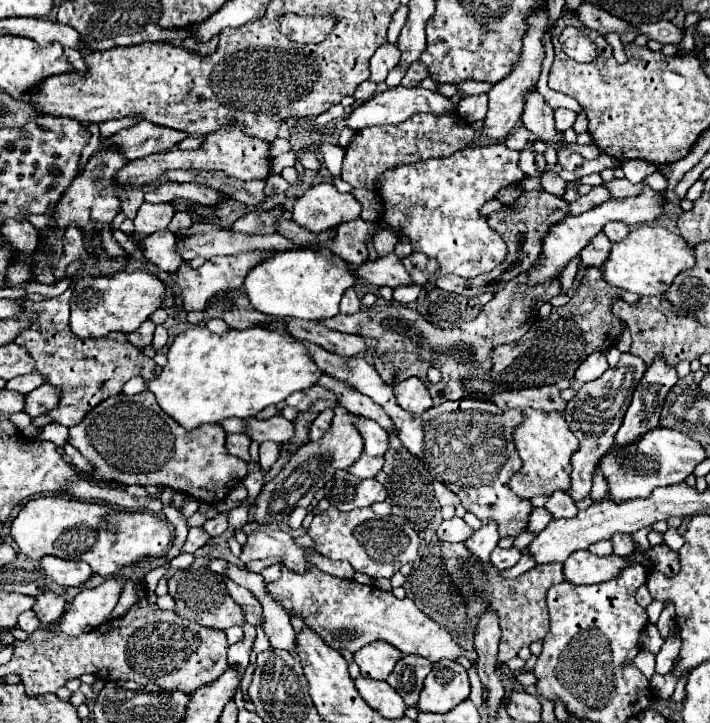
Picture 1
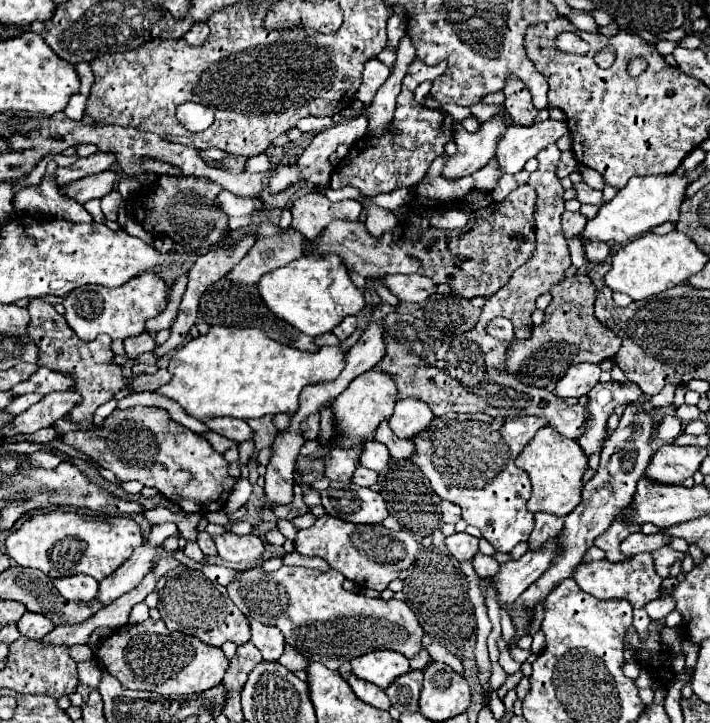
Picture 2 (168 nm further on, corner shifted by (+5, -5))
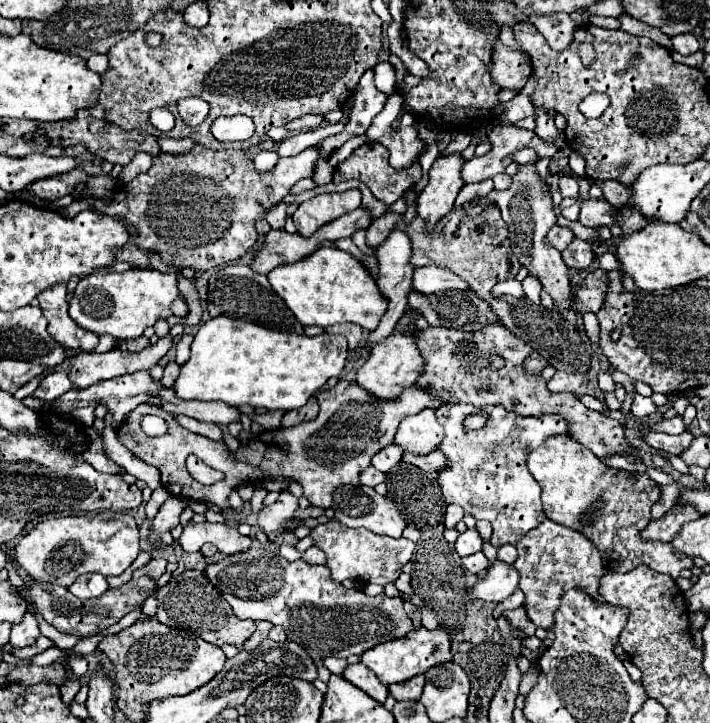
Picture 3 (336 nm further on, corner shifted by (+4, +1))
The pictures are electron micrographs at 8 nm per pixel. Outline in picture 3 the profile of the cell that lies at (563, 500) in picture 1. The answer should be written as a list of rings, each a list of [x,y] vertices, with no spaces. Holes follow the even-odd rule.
[[[544,520],[538,530],[530,530],[530,534],[522,536],[516,544],[518,560],[514,568],[520,574],[518,588],[526,594],[524,608],[528,618],[538,628],[552,628],[554,626],[554,612],[560,606],[560,598],[570,588],[584,590],[586,594],[598,596],[598,582],[606,574],[598,548],[584,538],[584,534],[558,526],[556,522]]]

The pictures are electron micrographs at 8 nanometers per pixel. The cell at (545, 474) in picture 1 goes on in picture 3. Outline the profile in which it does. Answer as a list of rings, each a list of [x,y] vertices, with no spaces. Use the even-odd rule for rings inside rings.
[[[562,436],[548,438],[538,450],[532,450],[528,456],[528,468],[542,488],[542,506],[546,518],[582,532],[600,550],[604,566],[608,566],[611,571],[614,569],[626,573],[640,564],[646,564],[652,570],[668,574],[676,580],[680,578],[682,570],[694,566],[690,558],[674,558],[670,544],[644,540],[640,536],[640,532],[652,520],[652,504],[660,498],[660,486],[644,472],[610,468],[600,458],[590,454],[586,446],[574,438]],[[596,504],[608,504],[608,516],[596,516],[596,530],[584,530],[582,516],[592,514]]]

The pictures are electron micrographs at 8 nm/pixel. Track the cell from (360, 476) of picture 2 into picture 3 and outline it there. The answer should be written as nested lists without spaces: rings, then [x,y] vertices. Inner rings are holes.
[[[368,466],[362,474],[360,474],[360,482],[364,484],[364,486],[376,486],[376,484],[380,484],[380,482],[384,482],[384,474],[382,472],[378,472],[378,470],[374,470],[372,466]]]

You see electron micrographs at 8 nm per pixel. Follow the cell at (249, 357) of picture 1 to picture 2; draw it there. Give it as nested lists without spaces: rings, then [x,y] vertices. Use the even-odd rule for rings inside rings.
[[[213,326],[209,334],[191,338],[169,360],[171,380],[157,394],[175,400],[189,416],[211,420],[219,416],[261,418],[265,414],[295,412],[303,386],[333,380],[343,366],[339,346],[323,346],[319,352],[305,352],[279,344],[257,330],[231,330]]]

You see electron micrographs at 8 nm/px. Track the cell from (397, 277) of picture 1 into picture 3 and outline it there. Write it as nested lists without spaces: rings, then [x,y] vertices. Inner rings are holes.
[[[426,266],[414,270],[414,288],[422,294],[442,292],[442,290],[466,290],[468,284],[448,268]]]

